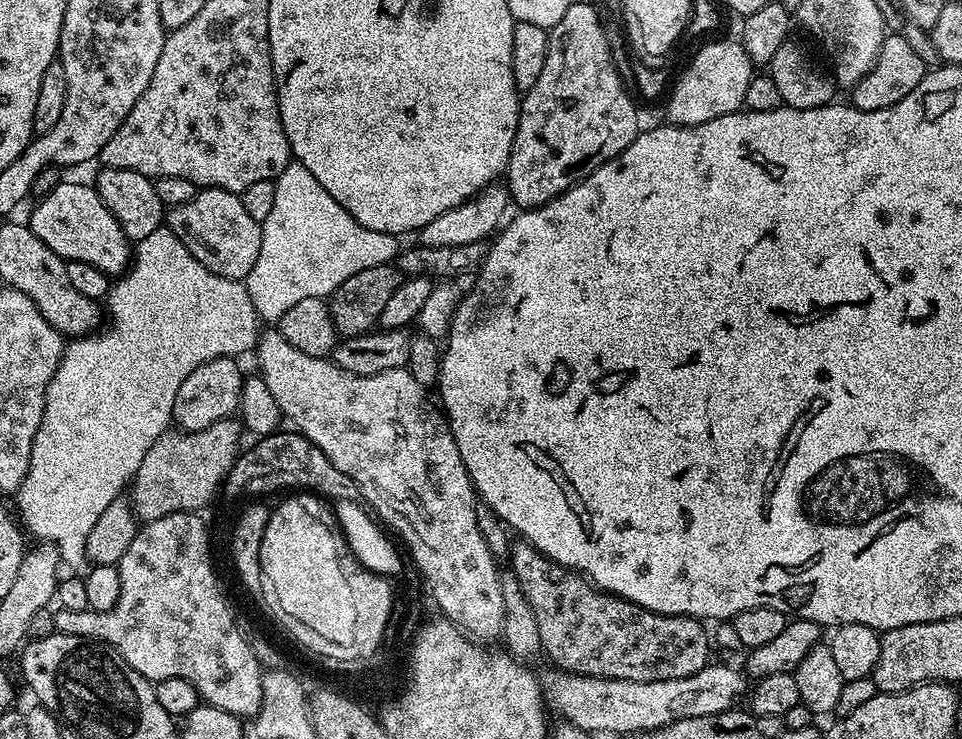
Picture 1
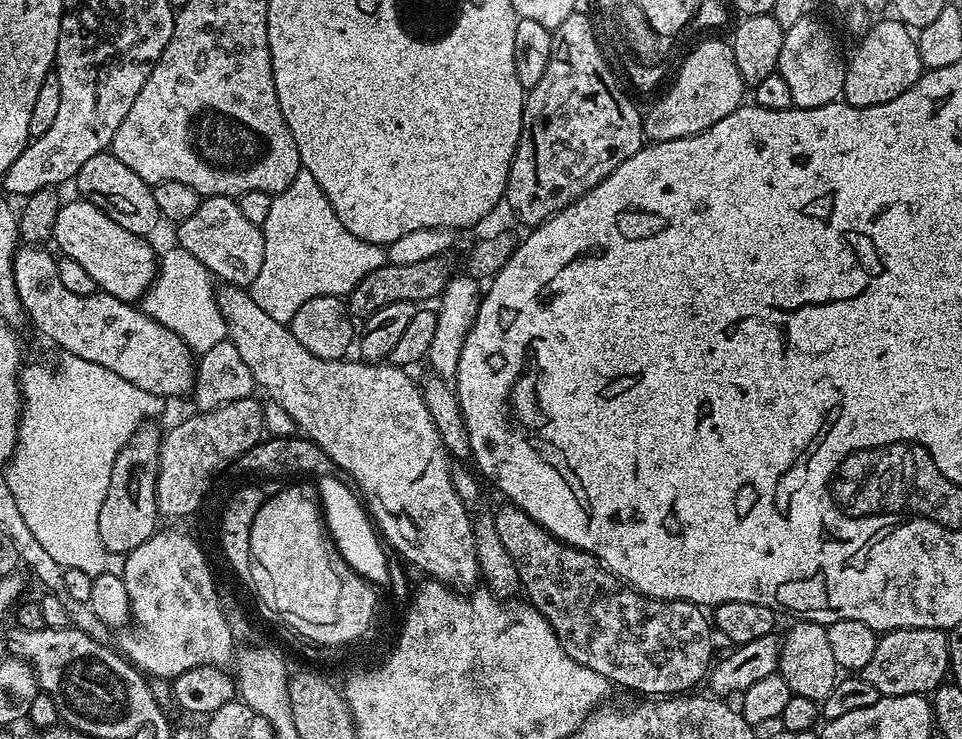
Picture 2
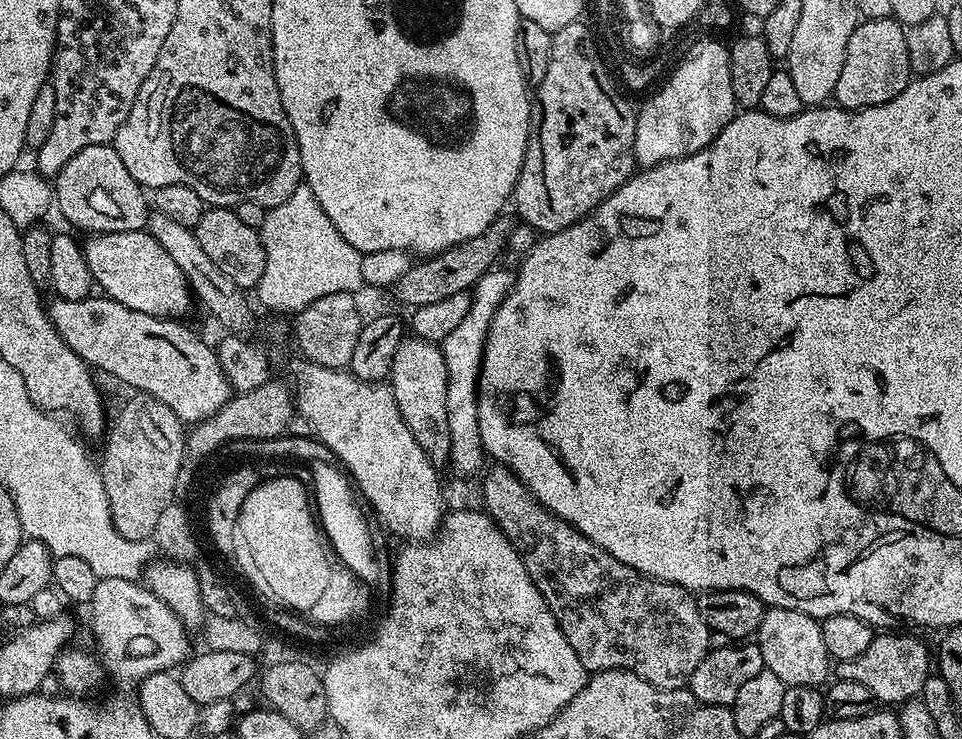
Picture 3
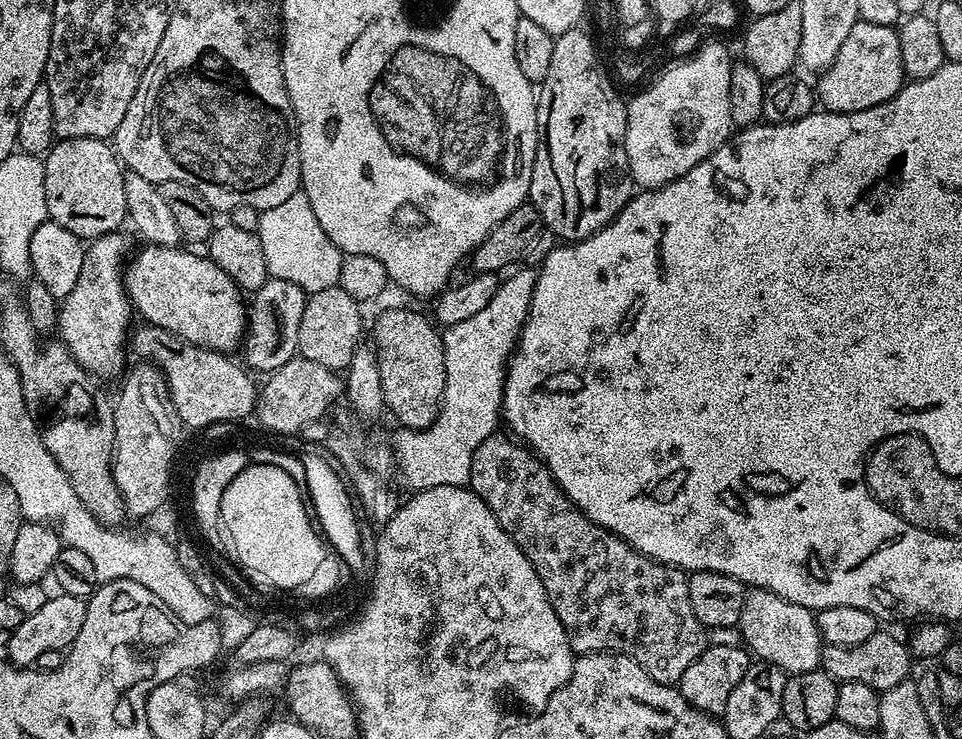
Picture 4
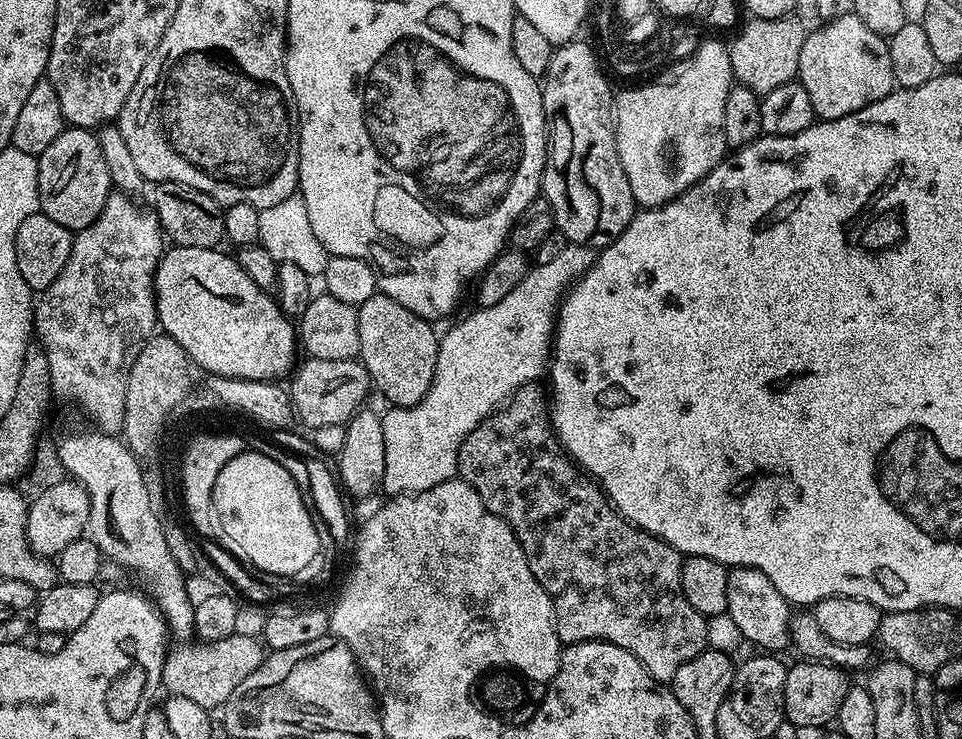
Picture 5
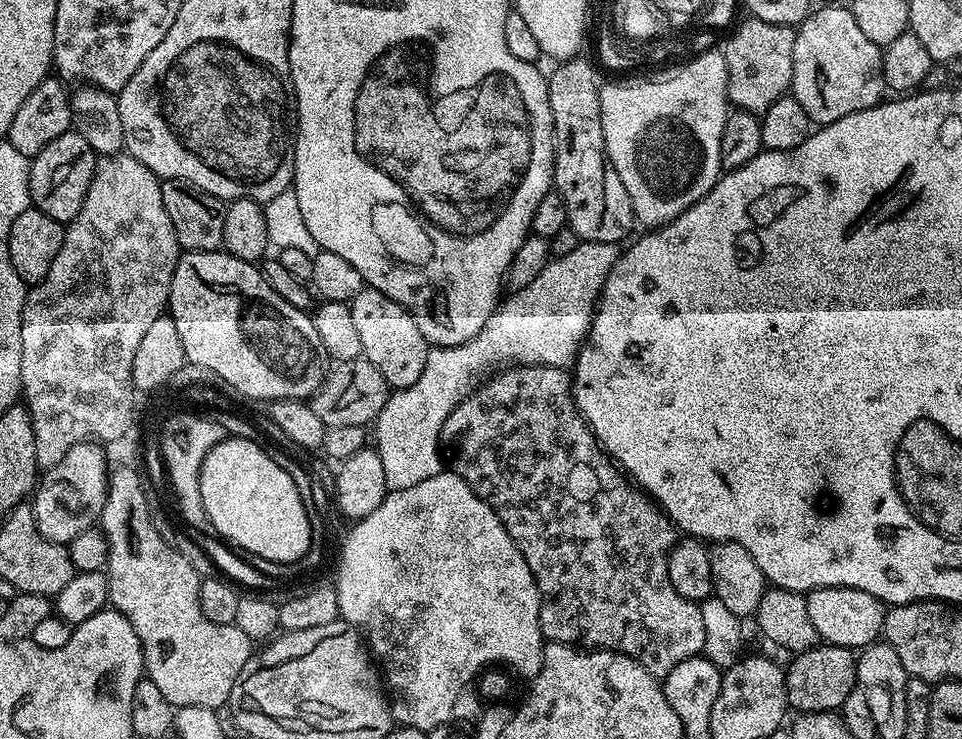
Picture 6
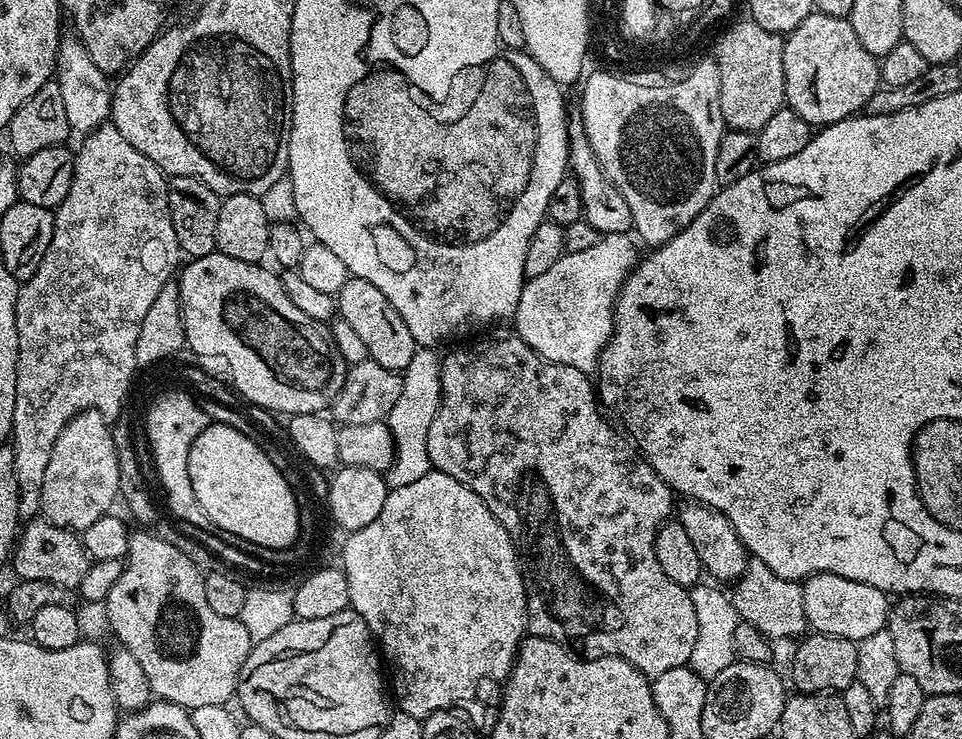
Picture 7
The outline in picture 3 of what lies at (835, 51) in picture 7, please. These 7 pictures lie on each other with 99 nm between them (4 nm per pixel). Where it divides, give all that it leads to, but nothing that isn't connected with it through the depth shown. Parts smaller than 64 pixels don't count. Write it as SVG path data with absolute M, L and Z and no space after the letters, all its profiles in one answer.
M895 18L864 20L856 25L854 34L850 34L834 100L839 107L853 110L878 106L890 102L890 98L898 98L913 76L910 54L906 54L905 25Z

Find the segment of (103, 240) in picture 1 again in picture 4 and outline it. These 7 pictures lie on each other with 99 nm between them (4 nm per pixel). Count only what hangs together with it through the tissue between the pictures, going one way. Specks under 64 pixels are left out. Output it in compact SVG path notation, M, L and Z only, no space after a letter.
M148 244L144 246L144 249L137 254L136 257L133 255L131 259L127 261L124 270L124 291L127 292L128 297L132 300L132 307L137 313L140 312L145 316L147 323L153 328L161 328L167 332L172 332L175 336L181 336L184 340L188 340L191 344L197 344L203 348L209 348L215 352L223 352L225 354L232 354L241 347L242 341L246 335L246 329L248 327L248 318L246 315L246 304L245 301L240 301L240 296L242 297L241 289L236 287L234 281L226 274L226 270L222 270L213 260L209 260L207 255L200 254L200 256L195 256L192 252L183 252L183 247L177 246L174 248L163 248L161 244Z

